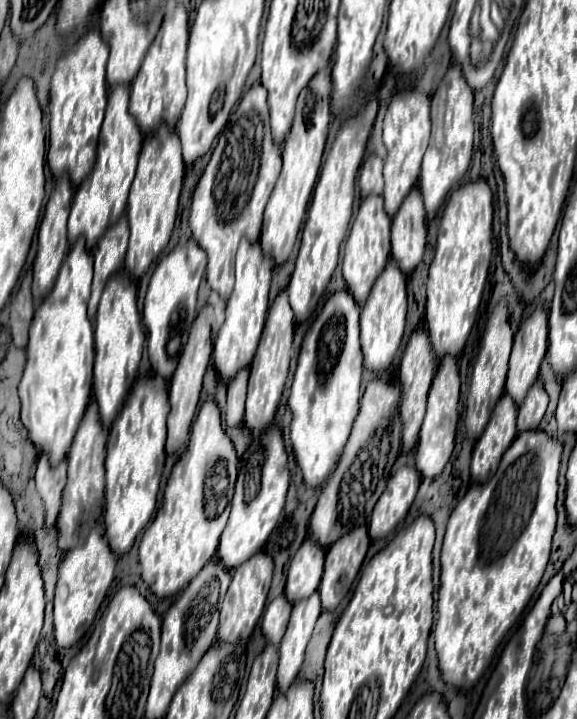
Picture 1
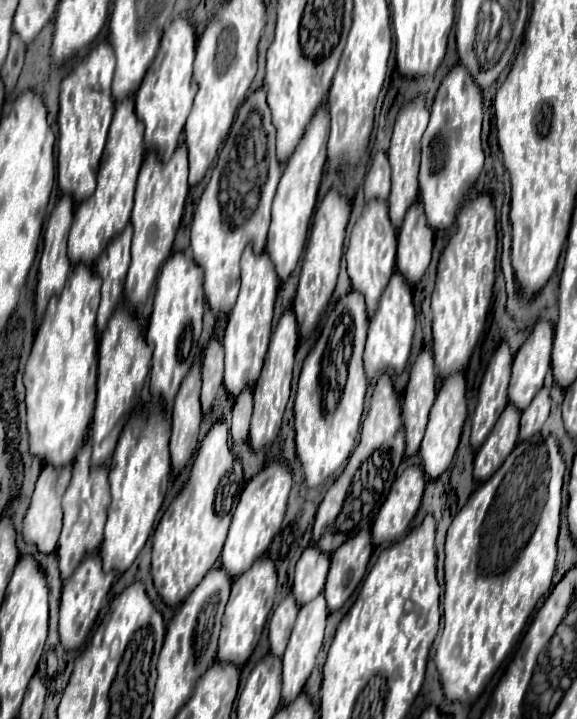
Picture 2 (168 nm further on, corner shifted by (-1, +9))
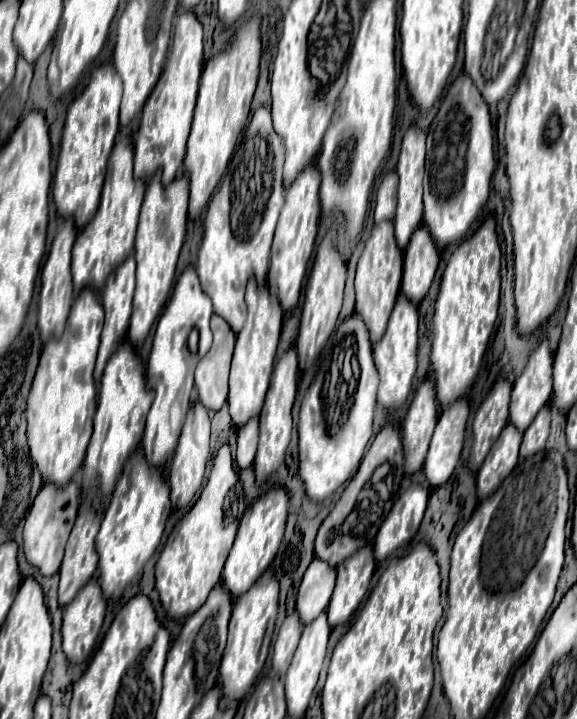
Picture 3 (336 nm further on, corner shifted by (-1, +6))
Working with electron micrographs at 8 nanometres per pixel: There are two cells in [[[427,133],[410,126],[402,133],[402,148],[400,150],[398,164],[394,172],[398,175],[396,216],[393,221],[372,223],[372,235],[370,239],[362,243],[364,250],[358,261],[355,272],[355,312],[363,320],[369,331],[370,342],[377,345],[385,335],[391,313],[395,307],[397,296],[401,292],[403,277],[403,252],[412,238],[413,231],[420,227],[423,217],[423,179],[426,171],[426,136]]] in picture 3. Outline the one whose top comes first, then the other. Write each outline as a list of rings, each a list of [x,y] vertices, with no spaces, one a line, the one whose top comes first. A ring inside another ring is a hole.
[[[410,126],[404,133],[402,133],[402,148],[400,150],[398,164],[394,172],[398,175],[399,184],[397,189],[397,208],[396,216],[393,220],[395,226],[395,237],[397,245],[401,251],[405,252],[410,238],[412,238],[413,231],[420,227],[423,217],[423,179],[426,171],[426,136],[427,133],[417,128],[417,126]]]
[[[393,221],[372,223],[371,226],[374,228],[372,235],[368,241],[365,242],[364,239],[362,243],[364,250],[355,272],[355,312],[364,320],[369,331],[370,342],[377,345],[385,335],[397,296],[401,292],[404,256],[397,245]]]

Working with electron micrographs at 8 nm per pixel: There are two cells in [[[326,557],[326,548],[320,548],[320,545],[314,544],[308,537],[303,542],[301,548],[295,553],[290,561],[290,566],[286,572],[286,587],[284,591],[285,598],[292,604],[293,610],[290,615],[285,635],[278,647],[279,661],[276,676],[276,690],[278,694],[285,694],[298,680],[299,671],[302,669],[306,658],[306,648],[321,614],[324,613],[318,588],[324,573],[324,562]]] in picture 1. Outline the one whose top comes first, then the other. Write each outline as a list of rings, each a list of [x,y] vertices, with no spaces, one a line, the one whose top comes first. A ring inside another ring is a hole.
[[[308,537],[290,561],[286,572],[285,598],[291,604],[306,600],[318,588],[324,573],[326,548],[314,544]]]
[[[318,592],[292,606],[287,630],[278,647],[279,661],[276,676],[278,694],[285,694],[291,688],[291,684],[298,680],[299,671],[305,662],[306,648],[316,629],[316,622],[324,613]]]

